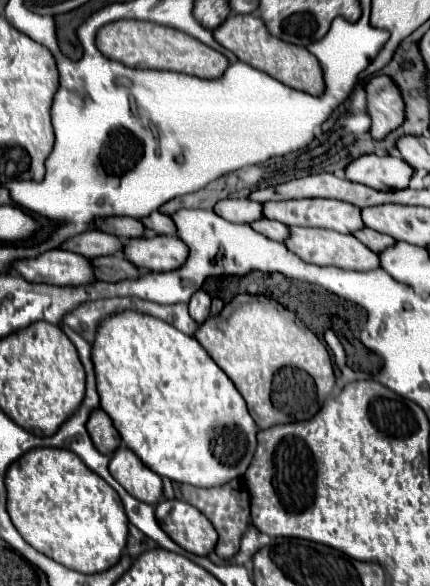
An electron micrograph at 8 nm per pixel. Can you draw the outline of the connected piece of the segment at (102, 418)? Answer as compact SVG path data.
M92 410L88 422L86 422L86 430L92 438L92 444L96 446L98 452L102 454L112 454L114 448L120 446L120 438L108 418L108 414L104 410Z

